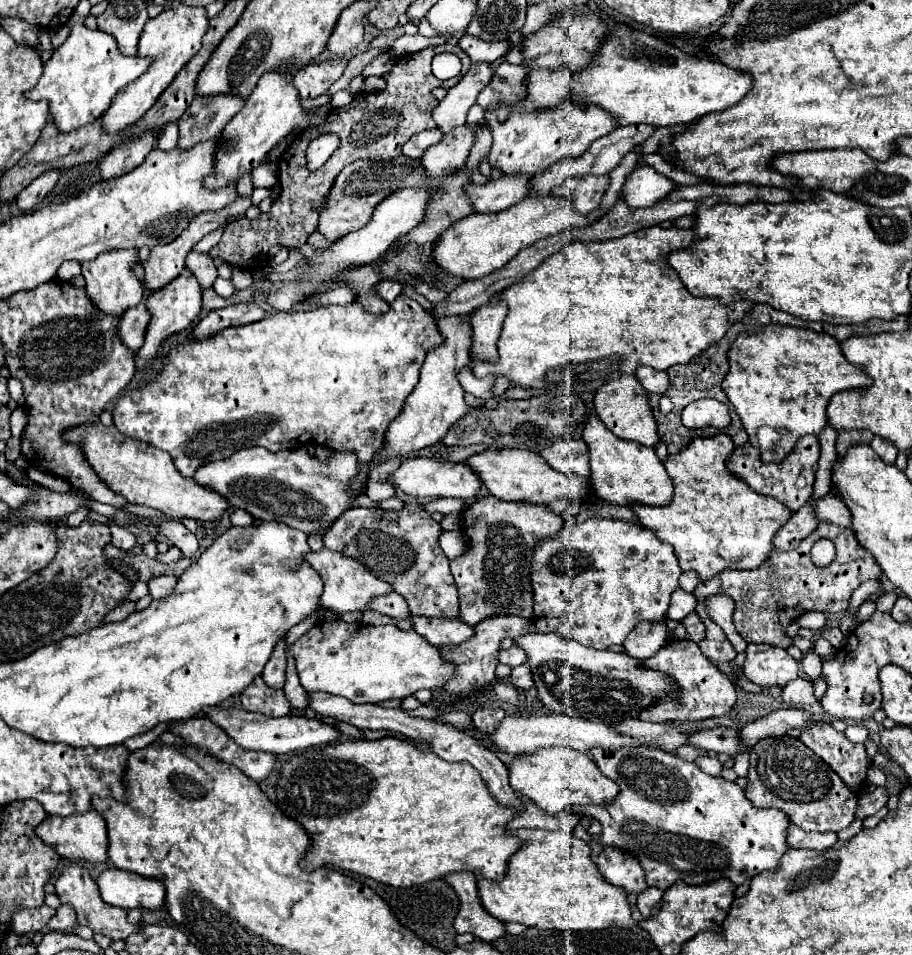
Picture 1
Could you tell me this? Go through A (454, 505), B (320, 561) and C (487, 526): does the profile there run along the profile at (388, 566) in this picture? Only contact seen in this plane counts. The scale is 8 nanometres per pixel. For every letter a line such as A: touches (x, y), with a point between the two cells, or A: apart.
A: touches (424, 509)
B: touches (362, 564)
C: touches (456, 588)

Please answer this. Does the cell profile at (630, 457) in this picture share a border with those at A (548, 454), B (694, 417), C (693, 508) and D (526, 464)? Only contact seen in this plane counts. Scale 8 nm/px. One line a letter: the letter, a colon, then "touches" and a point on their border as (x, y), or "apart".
A: touches (587, 454)
B: apart
C: touches (671, 494)
D: touches (592, 486)

